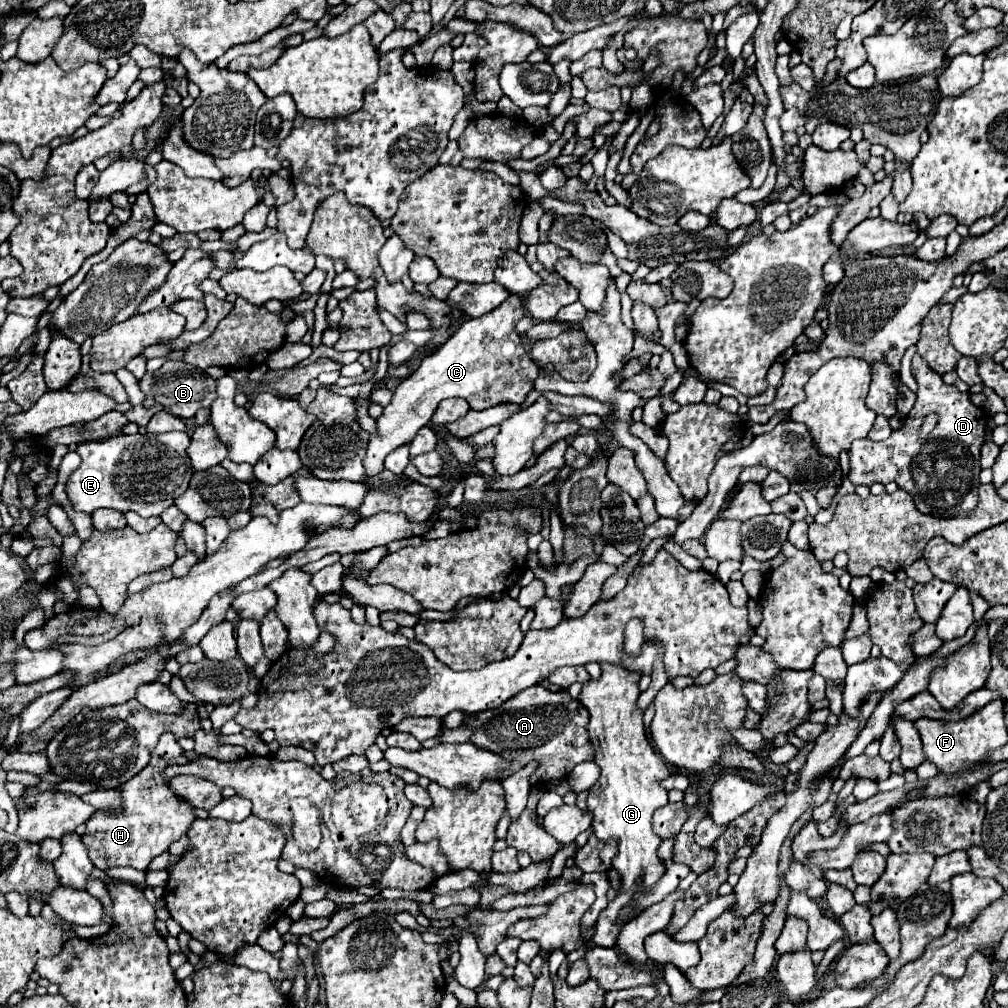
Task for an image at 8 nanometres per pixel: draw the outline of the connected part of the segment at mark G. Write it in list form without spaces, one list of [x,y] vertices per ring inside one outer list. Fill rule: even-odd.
[[[616,664],[600,666],[602,676],[590,680],[580,694],[582,704],[586,704],[590,712],[588,734],[596,748],[594,762],[602,770],[600,778],[590,788],[588,810],[594,818],[592,826],[596,838],[604,842],[618,840],[618,854],[612,860],[612,868],[620,876],[620,892],[650,888],[658,882],[662,872],[666,872],[666,864],[658,858],[662,838],[652,830],[652,814],[668,804],[668,792],[660,786],[660,780],[666,780],[670,770],[646,738],[642,710],[636,706],[640,676]]]

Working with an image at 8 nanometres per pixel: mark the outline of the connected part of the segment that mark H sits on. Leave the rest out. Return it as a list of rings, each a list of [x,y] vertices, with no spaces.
[[[162,736],[158,750],[154,750],[154,760],[150,760],[150,764],[138,776],[134,776],[134,780],[122,784],[122,810],[96,810],[86,822],[82,842],[86,844],[96,868],[108,870],[116,866],[130,866],[136,870],[146,870],[156,856],[168,852],[172,842],[188,834],[192,822],[196,820],[194,806],[180,798],[162,778],[162,772],[170,766],[170,760],[182,754],[184,750],[174,740],[174,736]]]

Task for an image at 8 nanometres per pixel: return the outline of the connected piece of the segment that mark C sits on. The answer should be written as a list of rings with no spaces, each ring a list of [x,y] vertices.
[[[510,296],[494,312],[480,318],[466,320],[440,348],[426,354],[416,372],[412,372],[394,392],[392,402],[376,420],[378,434],[370,436],[366,452],[366,474],[374,476],[384,468],[384,458],[394,448],[414,440],[416,432],[430,424],[434,410],[444,398],[464,398],[472,410],[486,410],[496,404],[522,404],[534,380],[538,378],[538,364],[526,352],[520,334],[514,330],[516,322],[526,314],[520,296]]]

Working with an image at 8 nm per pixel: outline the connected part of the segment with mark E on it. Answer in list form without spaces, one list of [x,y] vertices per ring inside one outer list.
[[[186,432],[168,434],[118,434],[106,440],[78,444],[82,464],[70,474],[66,492],[72,506],[84,514],[92,514],[96,508],[114,508],[120,512],[134,510],[140,516],[160,516],[174,500],[186,492],[192,468],[186,448],[190,438]]]

